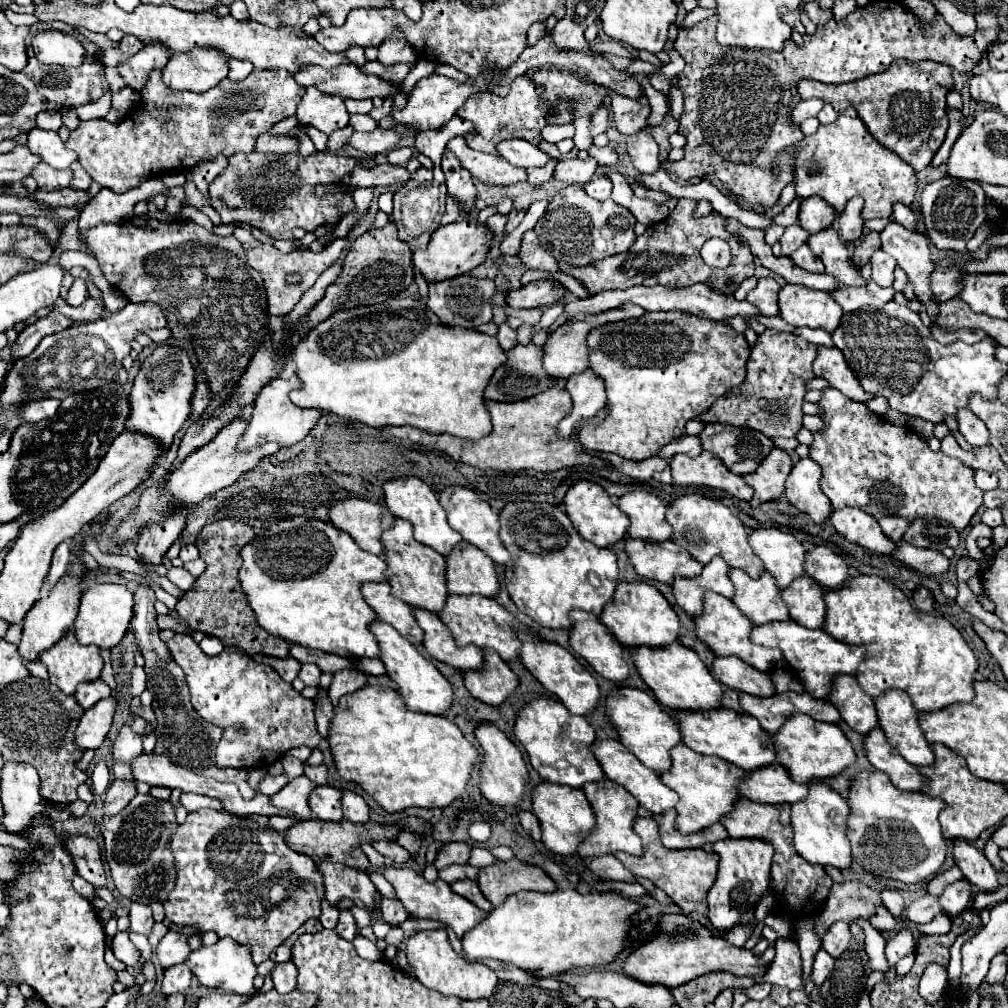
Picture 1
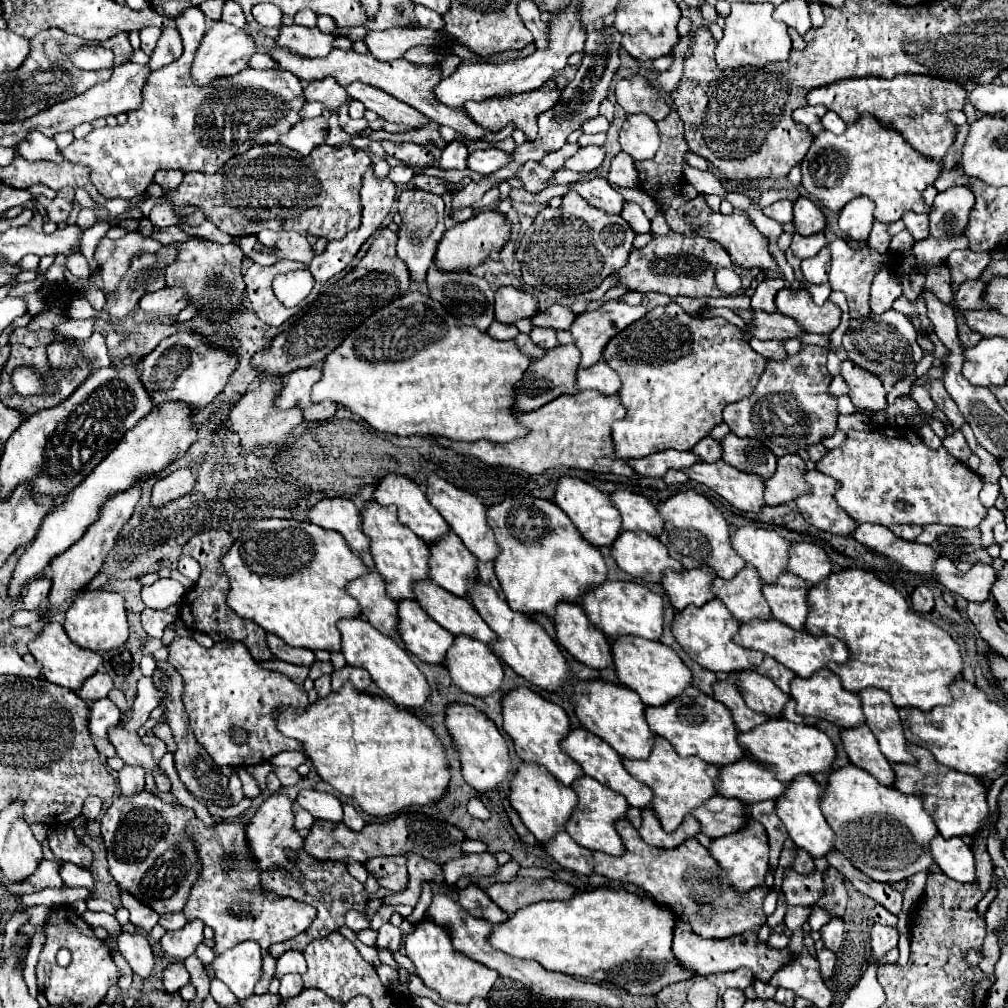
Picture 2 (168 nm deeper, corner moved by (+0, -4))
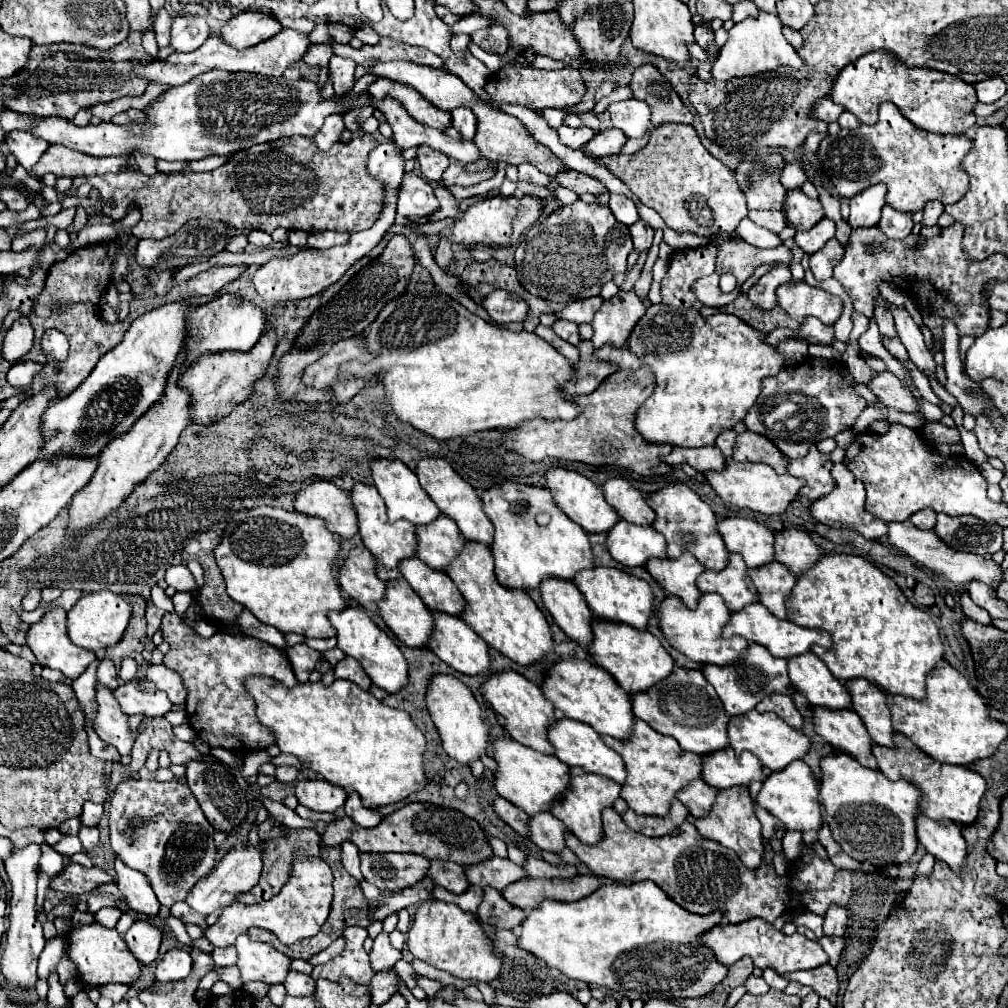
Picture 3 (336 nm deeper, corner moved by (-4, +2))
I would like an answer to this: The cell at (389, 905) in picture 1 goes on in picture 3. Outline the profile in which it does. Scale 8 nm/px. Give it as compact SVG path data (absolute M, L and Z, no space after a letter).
M381 931L381 935L375 937L375 945L369 953L369 959L371 959L371 967L375 971L385 971L385 969L391 969L401 959L401 951L397 951L389 943L389 935L385 931Z

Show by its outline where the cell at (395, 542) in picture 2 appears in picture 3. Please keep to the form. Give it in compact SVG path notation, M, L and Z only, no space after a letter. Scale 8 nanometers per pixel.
M355 485L353 493L351 493L351 501L353 501L353 507L355 507L357 517L359 517L359 535L363 539L363 545L377 559L377 575L379 575L379 579L383 579L383 581L401 579L401 573L397 569L399 561L409 559L409 557L417 557L417 533L415 533L415 525L409 523L409 521L405 521L405 519L389 521L387 507L385 507L385 503L379 497L379 493L377 493L375 487Z

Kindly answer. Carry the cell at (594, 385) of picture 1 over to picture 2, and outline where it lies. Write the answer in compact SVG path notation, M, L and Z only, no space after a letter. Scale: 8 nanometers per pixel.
M601 359L601 361L597 361L597 365L577 371L577 385L579 385L579 389L597 389L601 393L617 393L621 389L621 379Z

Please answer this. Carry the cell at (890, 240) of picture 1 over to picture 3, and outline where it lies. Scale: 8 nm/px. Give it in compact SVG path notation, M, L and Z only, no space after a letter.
M945 319L943 325L943 355L945 355L945 373L947 373L945 389L959 401L965 413L973 417L985 415L993 425L1005 423L1001 413L993 407L991 397L981 389L977 381L965 375L963 359L959 353L959 339L961 335L953 319Z

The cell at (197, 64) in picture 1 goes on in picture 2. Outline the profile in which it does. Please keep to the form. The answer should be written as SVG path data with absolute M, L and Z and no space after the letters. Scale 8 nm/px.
M217 21L211 29L207 29L207 33L201 41L201 47L199 47L195 61L193 61L193 67L191 67L191 71L193 71L191 75L201 85L207 85L209 81L213 81L217 77L229 77L233 73L247 69L249 59L255 51L257 51L257 47L253 45L253 37L245 29L233 27L225 21Z

